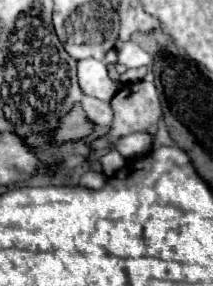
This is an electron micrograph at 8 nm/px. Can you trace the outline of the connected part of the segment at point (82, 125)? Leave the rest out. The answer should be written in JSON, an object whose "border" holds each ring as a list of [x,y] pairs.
{"border":[[[76,106],[76,110],[72,110],[72,114],[64,118],[64,122],[60,122],[60,130],[56,130],[56,144],[62,146],[70,140],[84,140],[94,132],[94,128],[96,124],[88,122],[88,118],[84,118],[84,110]]]}

